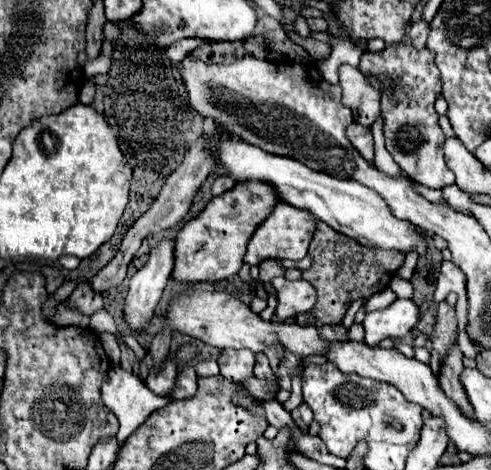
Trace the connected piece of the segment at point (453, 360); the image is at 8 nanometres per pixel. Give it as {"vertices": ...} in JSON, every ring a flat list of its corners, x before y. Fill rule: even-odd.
{"vertices":[[455,342,455,344,451,346,451,352,445,356,437,378,439,378,439,384,441,384,441,388,445,390,445,394,449,394,449,398,455,400,457,406,459,406,467,416,473,416,473,408,469,406,467,396,465,396,465,390,463,390,463,386,461,386,461,382,459,382,461,370,463,370,463,352,461,352,459,344]]}

